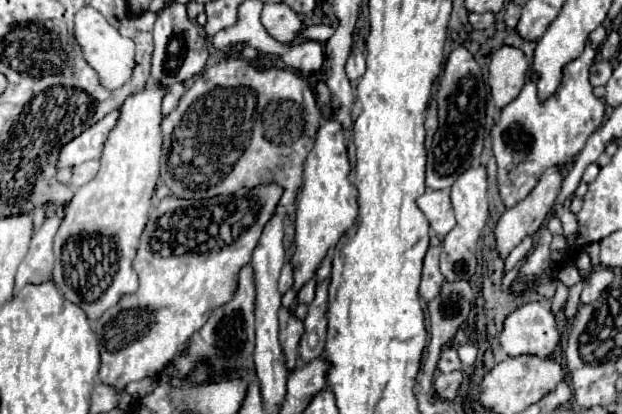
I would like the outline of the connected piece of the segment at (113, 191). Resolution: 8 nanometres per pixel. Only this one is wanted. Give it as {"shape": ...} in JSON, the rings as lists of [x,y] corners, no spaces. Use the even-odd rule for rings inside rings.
{"shape":[[[147,85],[141,93],[129,97],[121,107],[121,117],[115,129],[109,133],[101,155],[101,169],[93,181],[79,187],[75,191],[73,201],[65,211],[65,219],[55,237],[55,269],[53,269],[53,283],[61,289],[63,297],[75,305],[79,305],[91,321],[99,319],[109,307],[113,307],[123,293],[137,291],[137,273],[133,271],[133,259],[139,247],[139,237],[147,223],[147,213],[151,207],[151,197],[155,191],[155,183],[159,179],[159,159],[161,159],[161,101],[167,93],[165,87]],[[73,233],[113,233],[117,241],[121,241],[121,261],[117,273],[113,275],[113,285],[97,297],[97,301],[81,301],[65,281],[61,281],[61,245],[65,245],[65,237],[73,237]]]}

